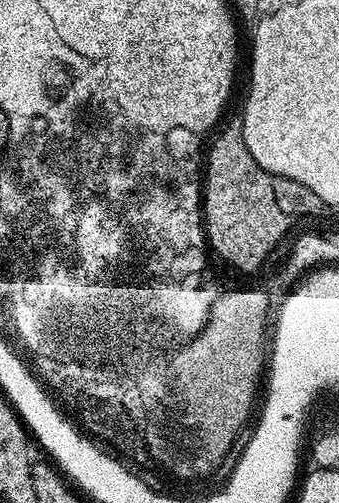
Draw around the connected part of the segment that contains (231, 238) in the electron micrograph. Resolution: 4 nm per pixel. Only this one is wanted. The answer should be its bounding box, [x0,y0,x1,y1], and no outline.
[201,117,292,271]

